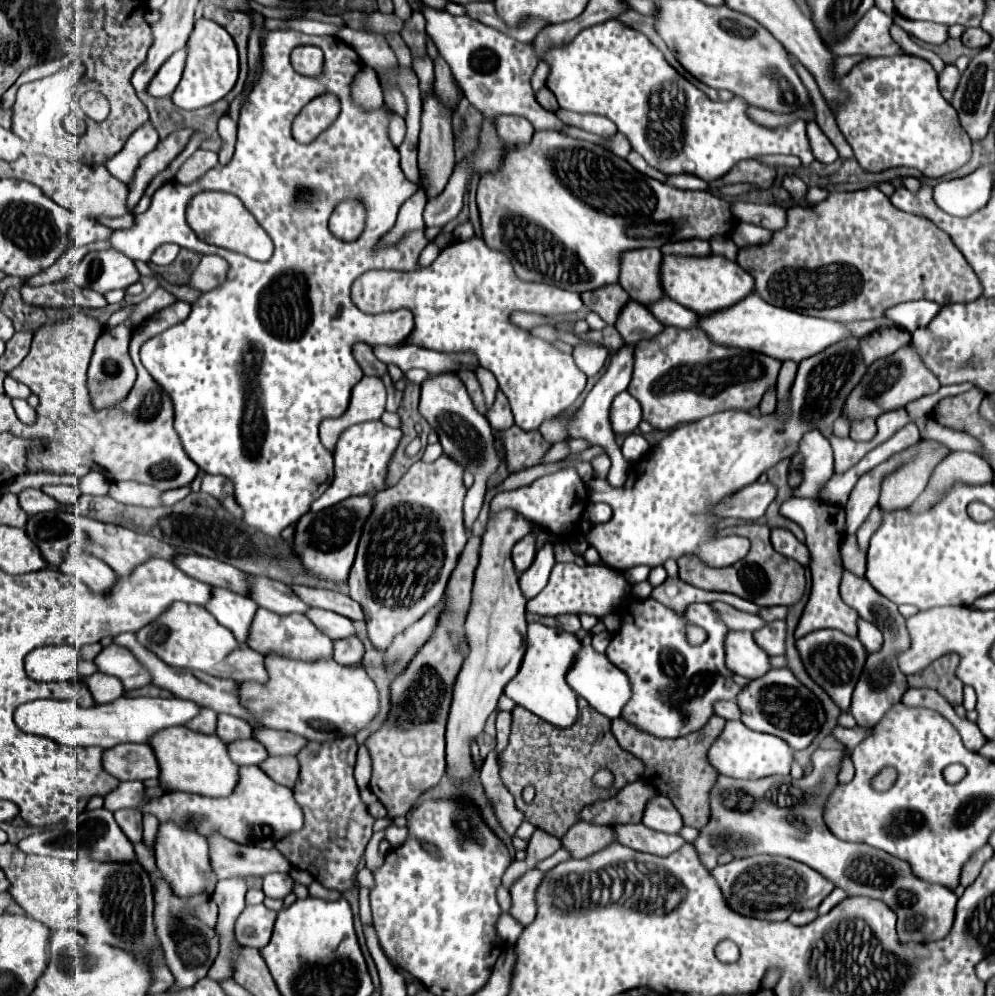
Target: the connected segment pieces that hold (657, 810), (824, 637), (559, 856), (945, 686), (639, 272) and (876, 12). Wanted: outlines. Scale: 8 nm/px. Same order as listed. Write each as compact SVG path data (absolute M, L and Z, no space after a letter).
M659 796L647 804L643 824L659 832L679 834L679 830L683 828L683 818L669 798Z
M819 630L819 632L811 632L803 638L797 640L797 648L801 652L803 664L807 668L807 672L811 674L811 678L825 688L825 692L837 702L837 706L847 712L849 704L851 704L851 694L853 688L861 676L861 670L867 662L867 650L865 646L859 642L857 636L849 636L843 634L839 630Z
M560 848L554 855L552 855L550 858L547 858L546 860L543 860L543 862L539 862L539 870L543 870L543 872L548 872L550 869L558 865L559 863L568 860L571 858L571 855L568 851L566 851L563 848Z
M945 654L929 664L925 670L907 676L911 688L933 688L939 690L951 704L961 704L963 700L963 682L957 678L955 670L959 666L957 654Z
M631 250L623 254L619 284L631 300L651 306L665 298L661 286L661 262L661 250Z
M873 6L855 24L855 28L851 32L847 32L839 40L831 40L829 48L837 56L845 56L845 54L865 54L865 56L903 54L899 44L895 44L889 36L891 24L893 24L893 18Z

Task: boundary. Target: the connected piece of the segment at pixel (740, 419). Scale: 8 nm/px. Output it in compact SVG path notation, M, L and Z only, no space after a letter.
M851 338L851 342L839 342L839 346L831 346L831 350L825 350L825 354L815 354L815 358L807 358L799 364L797 378L791 388L791 418L787 422L779 422L775 414L771 416L751 416L747 412L719 412L707 418L701 418L691 424L683 424L675 430L671 430L657 446L653 446L649 452L651 456L645 462L645 470L633 468L629 472L629 478L623 488L613 488L607 484L607 480L591 480L587 484L589 488L589 500L591 502L605 502L613 508L613 516L605 524L597 524L589 530L587 542L601 554L601 560L615 568L615 570L629 570L633 566L645 564L645 566L661 566L665 560L681 558L695 554L701 562L705 562L711 568L723 568L739 562L749 552L747 538L741 536L719 536L719 522L721 516L715 514L715 508L719 502L723 502L727 496L739 492L741 488L753 484L765 470L775 466L783 458L791 458L795 452L795 446L799 438L807 430L821 430L831 432L833 422L839 418L843 410L843 398L853 390L853 386L859 384L859 378L865 374L865 366L861 360L857 338Z

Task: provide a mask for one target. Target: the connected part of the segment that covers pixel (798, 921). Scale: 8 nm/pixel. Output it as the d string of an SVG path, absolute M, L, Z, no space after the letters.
M797 910L789 916L789 922L795 926L805 926L817 918L817 910Z

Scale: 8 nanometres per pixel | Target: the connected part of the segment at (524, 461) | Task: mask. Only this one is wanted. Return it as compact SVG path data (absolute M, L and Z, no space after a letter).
M513 426L511 430L505 430L503 434L497 432L495 436L501 438L505 444L505 450L507 450L505 458L507 458L511 472L519 472L523 468L539 464L543 454L549 450L549 446L543 442L543 438L537 430L527 434L523 430L519 430L517 426Z

